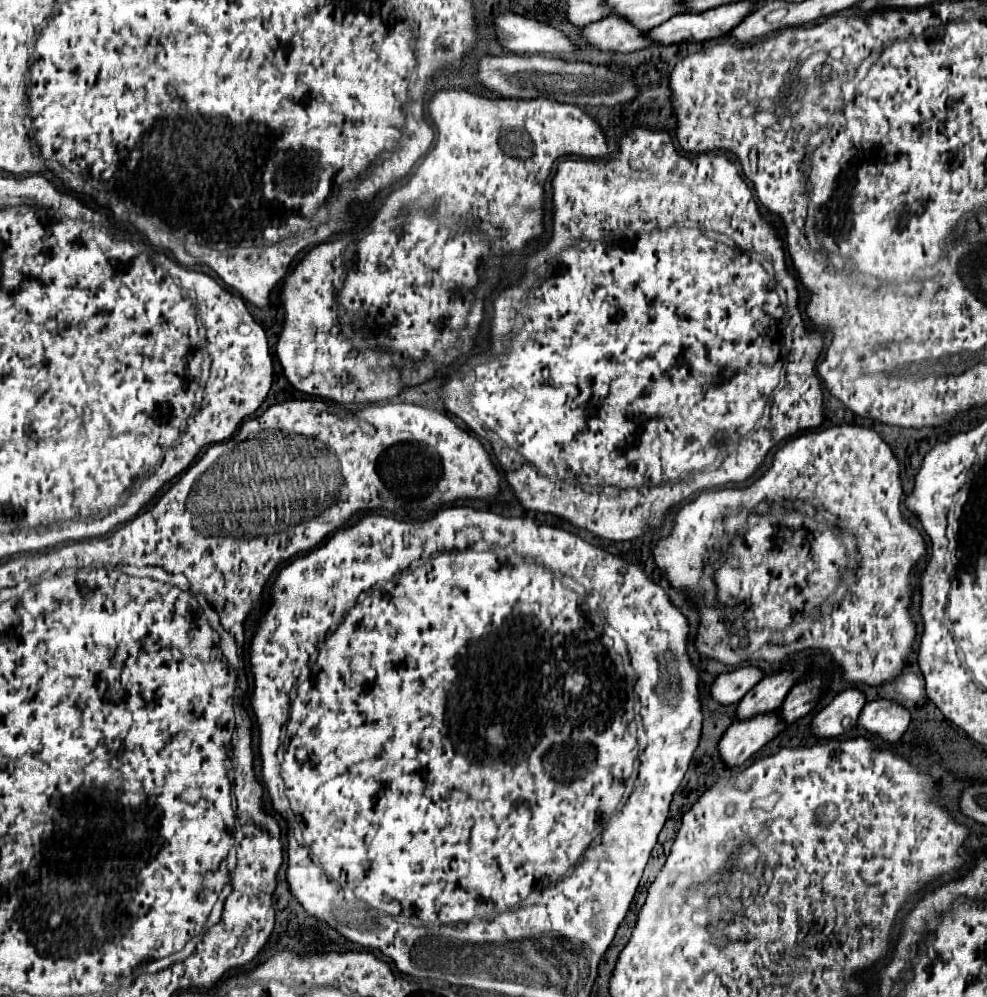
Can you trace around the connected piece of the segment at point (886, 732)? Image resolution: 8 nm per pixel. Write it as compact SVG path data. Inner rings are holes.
M885 698L869 702L859 716L859 726L863 726L871 734L883 736L887 742L897 742L905 734L909 724L909 710Z

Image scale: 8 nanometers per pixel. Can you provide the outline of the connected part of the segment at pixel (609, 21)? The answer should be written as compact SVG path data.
M611 14L603 22L593 22L591 26L585 26L583 38L589 46L613 52L635 52L651 44L645 30L639 30L619 14Z

